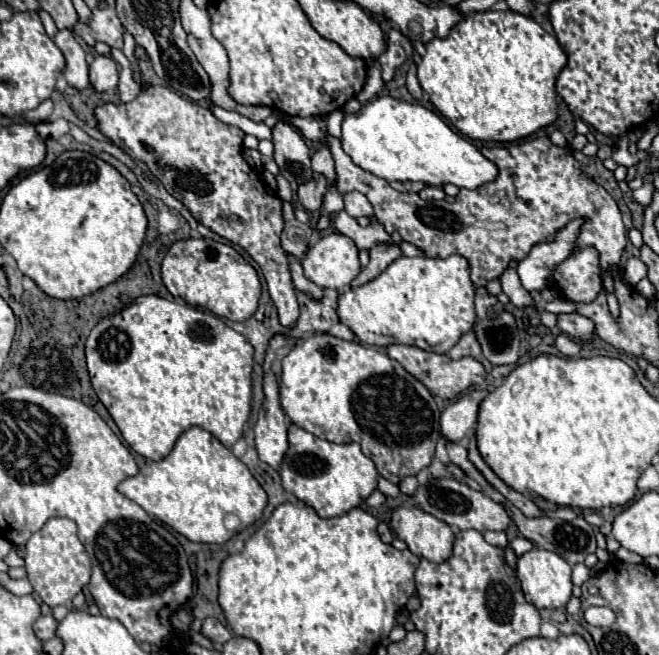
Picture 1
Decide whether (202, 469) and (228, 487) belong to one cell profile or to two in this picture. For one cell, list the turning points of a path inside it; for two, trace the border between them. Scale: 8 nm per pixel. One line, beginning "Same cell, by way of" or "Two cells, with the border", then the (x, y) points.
Same cell, by way of (228, 484)

